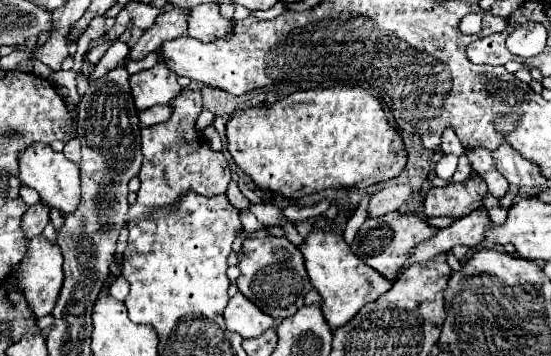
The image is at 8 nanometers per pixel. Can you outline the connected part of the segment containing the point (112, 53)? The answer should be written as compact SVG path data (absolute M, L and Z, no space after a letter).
M115 41L115 43L107 49L107 53L103 55L103 59L97 63L97 67L95 67L95 71L93 71L93 75L91 75L89 79L103 77L109 69L115 69L115 65L119 65L119 63L127 57L127 53L129 53L129 45L123 43L123 41Z

